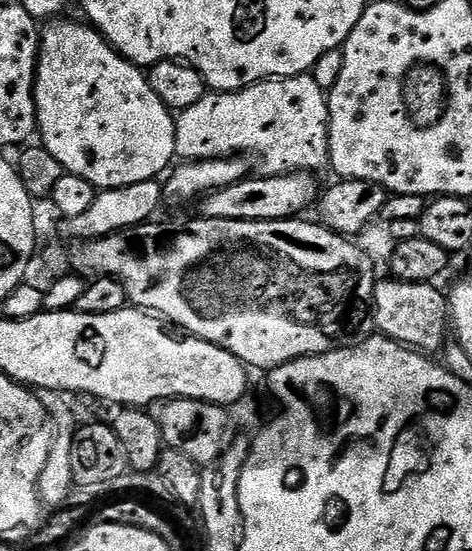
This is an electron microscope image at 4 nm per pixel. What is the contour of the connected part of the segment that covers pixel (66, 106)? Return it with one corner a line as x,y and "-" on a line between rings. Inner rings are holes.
56,19
43,26
40,61
36,65
36,127
44,149
50,151
50,155
54,155
58,163
62,163
65,173
73,173
86,179
97,191
124,189
134,183
157,180
161,176
159,173
163,174
173,164
176,157
176,117
173,110
167,109
162,99
154,95
154,87
148,82
145,70
141,66
133,65
122,54
116,52
107,39
101,33
96,32
91,24
79,25
76,21
64,20

